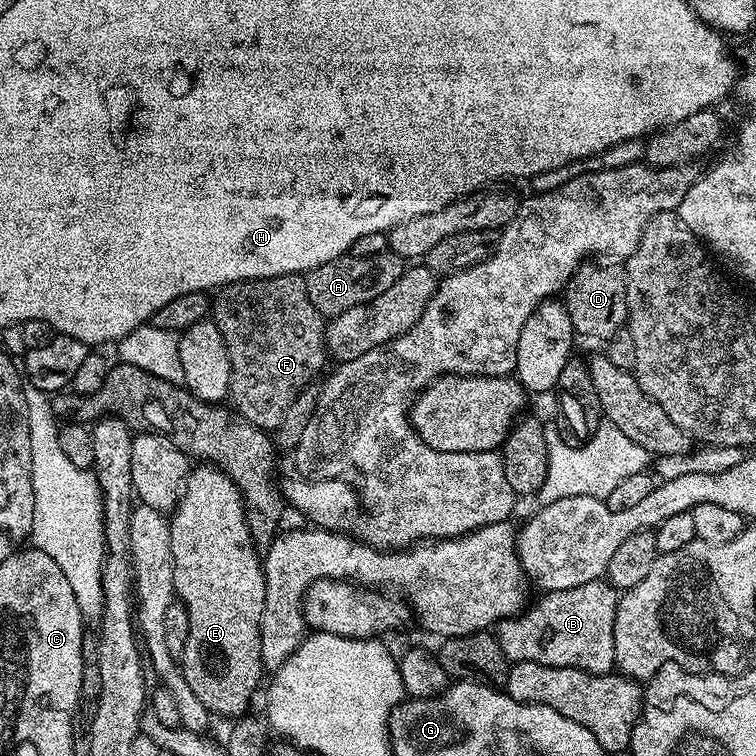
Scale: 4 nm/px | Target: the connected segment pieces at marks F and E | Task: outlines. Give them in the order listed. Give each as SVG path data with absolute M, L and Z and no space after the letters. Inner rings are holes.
M275 276L274 278L262 278L261 280L244 280L240 284L225 284L223 288L215 293L212 301L212 311L210 319L216 323L218 330L222 334L222 342L226 342L228 353L230 354L230 366L232 367L232 382L230 393L230 404L235 411L240 413L246 422L265 430L275 430L286 416L286 412L298 398L301 391L313 383L312 379L320 372L320 367L326 361L326 349L324 346L324 326L325 317L320 315L318 310L314 310L314 302L310 302L310 294L306 294L306 282L304 276Z
M196 466L189 471L188 484L184 488L182 498L168 521L170 530L170 554L174 562L174 590L179 603L184 605L190 618L190 634L186 638L186 650L182 661L182 671L186 682L190 682L190 690L202 701L202 706L208 708L209 713L220 716L232 716L239 718L249 711L252 704L252 695L260 684L260 675L266 672L264 659L262 658L262 638L260 637L260 623L262 622L262 606L266 602L266 582L264 581L264 566L261 553L256 551L252 535L248 529L248 513L244 507L244 499L235 482L226 473L221 472L215 466Z

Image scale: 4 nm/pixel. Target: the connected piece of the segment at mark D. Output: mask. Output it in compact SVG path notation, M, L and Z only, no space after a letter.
M585 262L576 269L562 292L562 303L570 314L573 333L607 342L625 327L628 319L626 282L623 271L607 268L604 262Z

